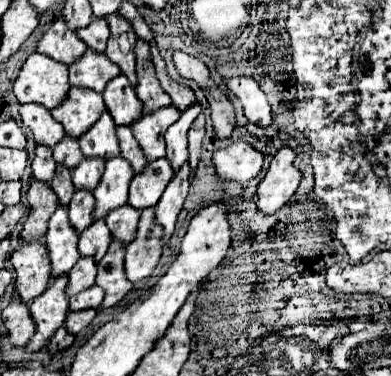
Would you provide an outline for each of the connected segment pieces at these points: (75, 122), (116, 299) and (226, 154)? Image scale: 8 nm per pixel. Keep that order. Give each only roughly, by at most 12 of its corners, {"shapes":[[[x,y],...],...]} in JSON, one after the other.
{"shapes":[[[74,89],[52,109],[70,137],[104,111],[94,89]],[[112,241],[98,263],[96,283],[112,307],[132,289],[124,273],[126,245]],[[246,141],[218,149],[220,179],[244,185],[260,173],[264,155]]]}

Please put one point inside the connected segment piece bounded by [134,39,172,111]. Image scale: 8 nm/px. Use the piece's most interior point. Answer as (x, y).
(148, 89)

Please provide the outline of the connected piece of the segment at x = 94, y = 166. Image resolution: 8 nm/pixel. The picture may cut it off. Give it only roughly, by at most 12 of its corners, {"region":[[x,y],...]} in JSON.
{"region":[[84,157],[72,171],[76,189],[94,189],[104,161]]}

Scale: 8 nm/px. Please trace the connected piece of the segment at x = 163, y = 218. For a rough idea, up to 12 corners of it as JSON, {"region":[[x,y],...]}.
{"region":[[190,165],[172,177],[156,205],[164,239],[188,195]]}

